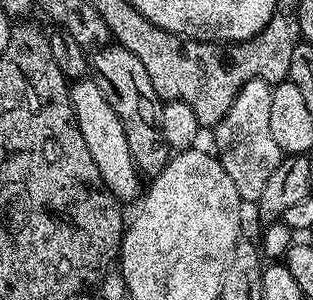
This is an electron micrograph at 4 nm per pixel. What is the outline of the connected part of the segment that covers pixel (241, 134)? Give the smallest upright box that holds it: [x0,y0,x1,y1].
[221,79,285,205]

